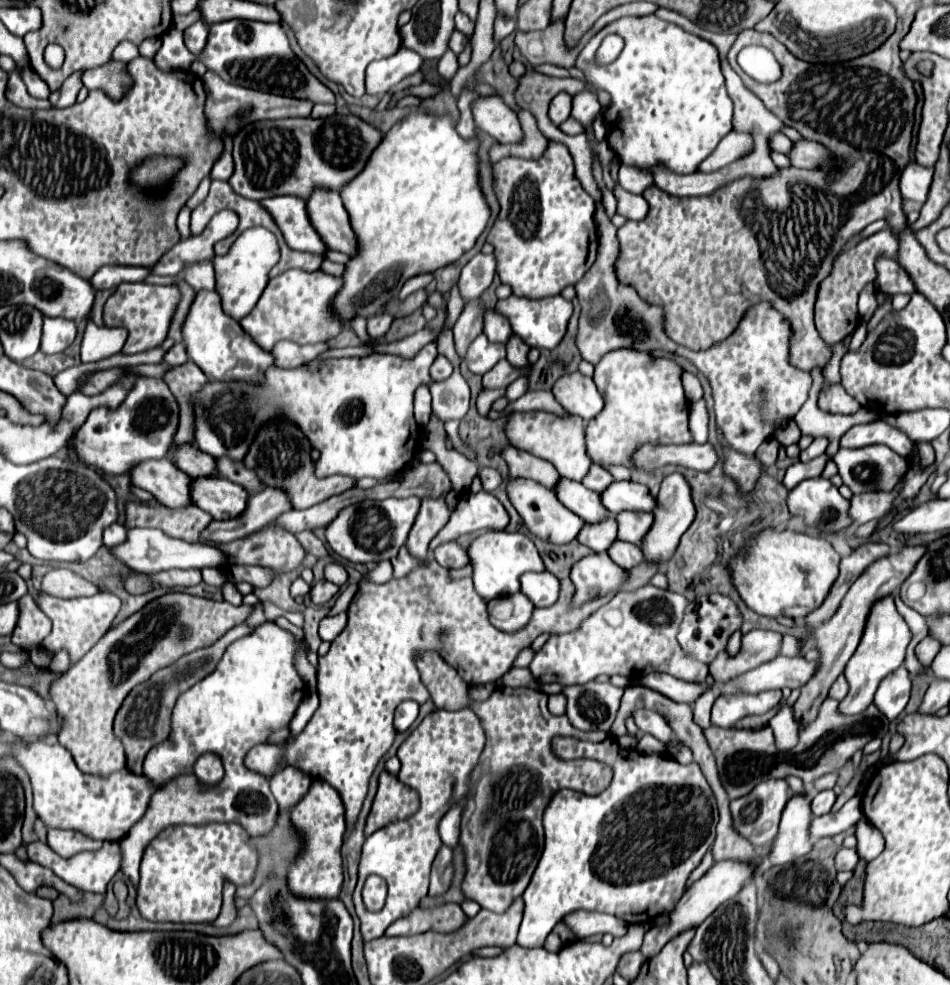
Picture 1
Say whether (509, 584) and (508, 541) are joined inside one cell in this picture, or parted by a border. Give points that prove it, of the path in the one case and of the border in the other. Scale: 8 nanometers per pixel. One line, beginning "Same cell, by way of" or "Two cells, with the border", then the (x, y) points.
Same cell, by way of (505, 563)

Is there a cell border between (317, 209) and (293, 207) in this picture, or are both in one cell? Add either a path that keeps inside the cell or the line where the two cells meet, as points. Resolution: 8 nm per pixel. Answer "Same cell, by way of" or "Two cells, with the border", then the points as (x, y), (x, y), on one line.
Two cells, with the border (306, 201), (310, 222), (312, 222), (312, 226), (320, 234), (320, 238), (322, 238), (324, 244), (329, 249)

